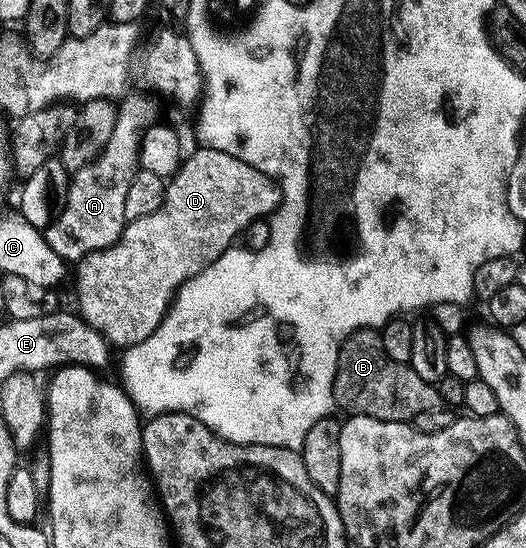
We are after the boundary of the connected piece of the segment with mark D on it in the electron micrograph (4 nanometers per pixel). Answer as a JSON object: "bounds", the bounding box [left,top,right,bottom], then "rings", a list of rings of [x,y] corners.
{"bounds":[75,147,279,349],"rings":[[[197,147],[183,157],[179,171],[167,181],[164,201],[154,214],[146,218],[127,221],[124,233],[109,246],[87,252],[75,265],[76,304],[78,315],[98,332],[113,349],[132,348],[138,342],[150,338],[160,325],[176,289],[185,280],[194,278],[206,266],[213,264],[227,248],[233,247],[232,240],[241,235],[250,222],[269,217],[279,203],[279,189],[275,180],[264,175],[238,158],[220,150]]]}

